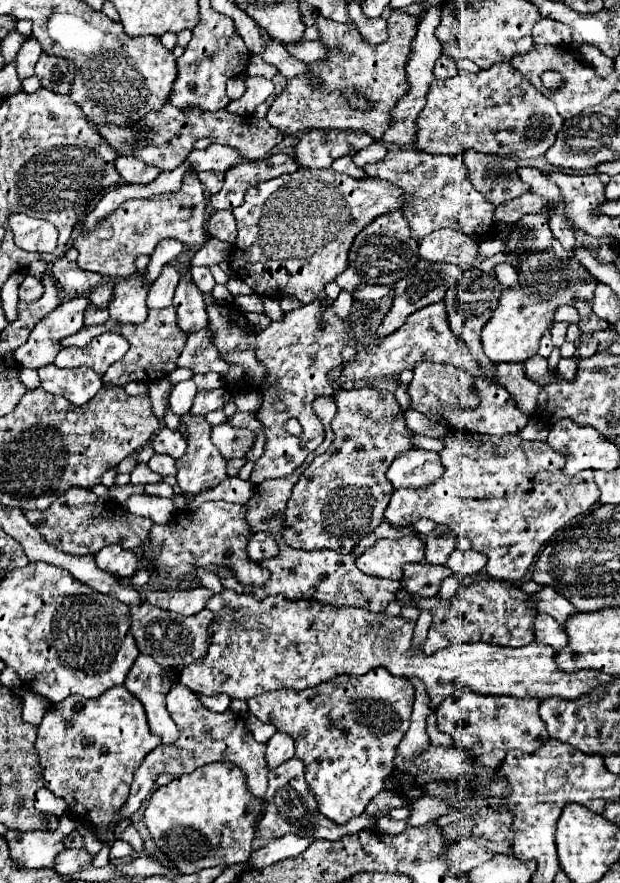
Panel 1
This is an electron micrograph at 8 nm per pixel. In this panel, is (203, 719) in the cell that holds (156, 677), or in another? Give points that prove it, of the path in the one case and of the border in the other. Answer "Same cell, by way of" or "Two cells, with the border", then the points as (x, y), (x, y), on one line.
Two cells, with the border (161, 744), (173, 743), (179, 737), (177, 723), (172, 719), (170, 712), (167, 710), (166, 703), (166, 697), (173, 687), (174, 681)

